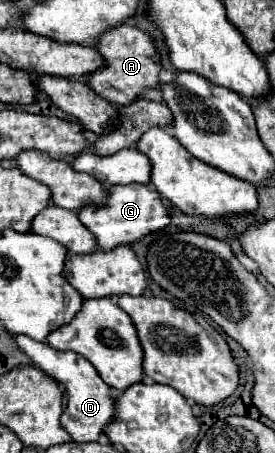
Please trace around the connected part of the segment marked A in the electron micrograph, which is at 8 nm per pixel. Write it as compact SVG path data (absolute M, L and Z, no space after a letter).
M120 24L118 28L110 28L102 36L98 36L96 48L98 52L102 52L102 58L106 60L106 68L100 68L98 72L84 78L86 84L94 92L98 92L98 96L102 96L104 100L110 100L112 104L118 106L126 106L134 98L138 98L144 88L156 88L160 84L158 74L162 66L160 66L158 52L152 44L152 38L142 30L132 28L128 24Z

